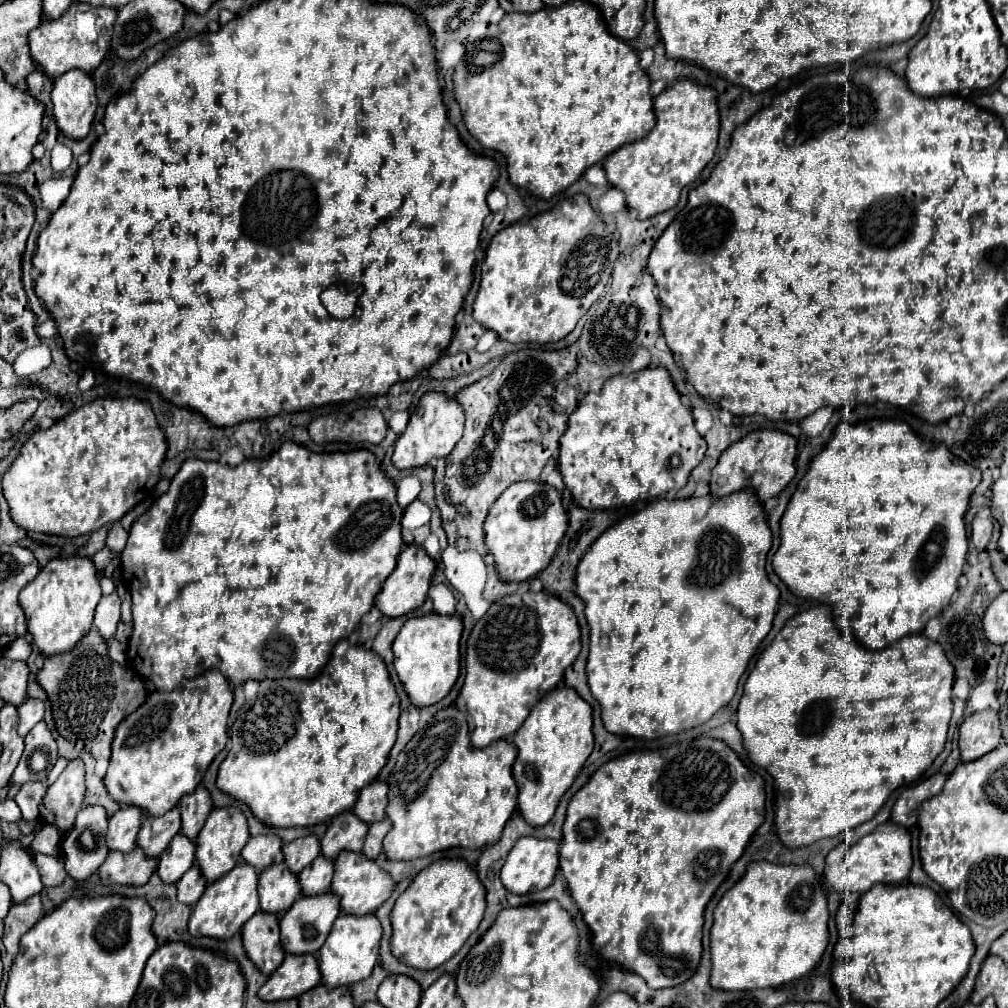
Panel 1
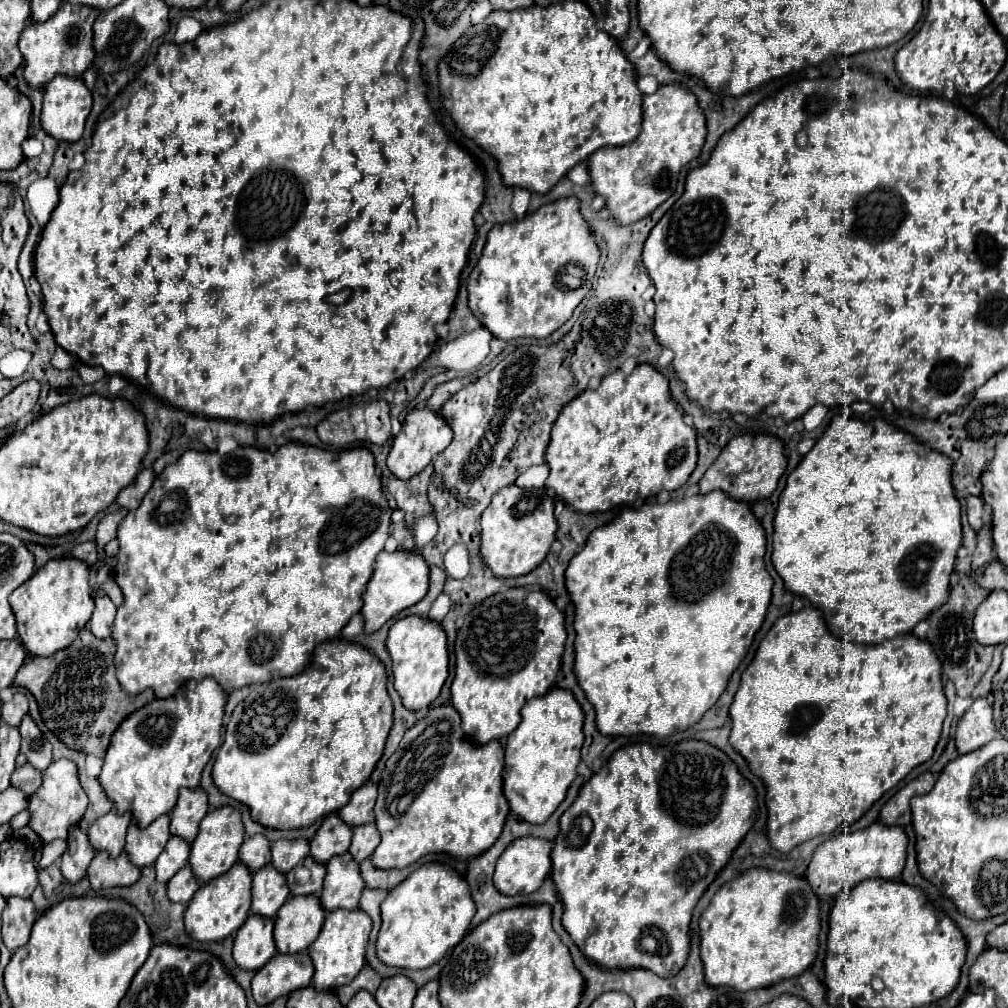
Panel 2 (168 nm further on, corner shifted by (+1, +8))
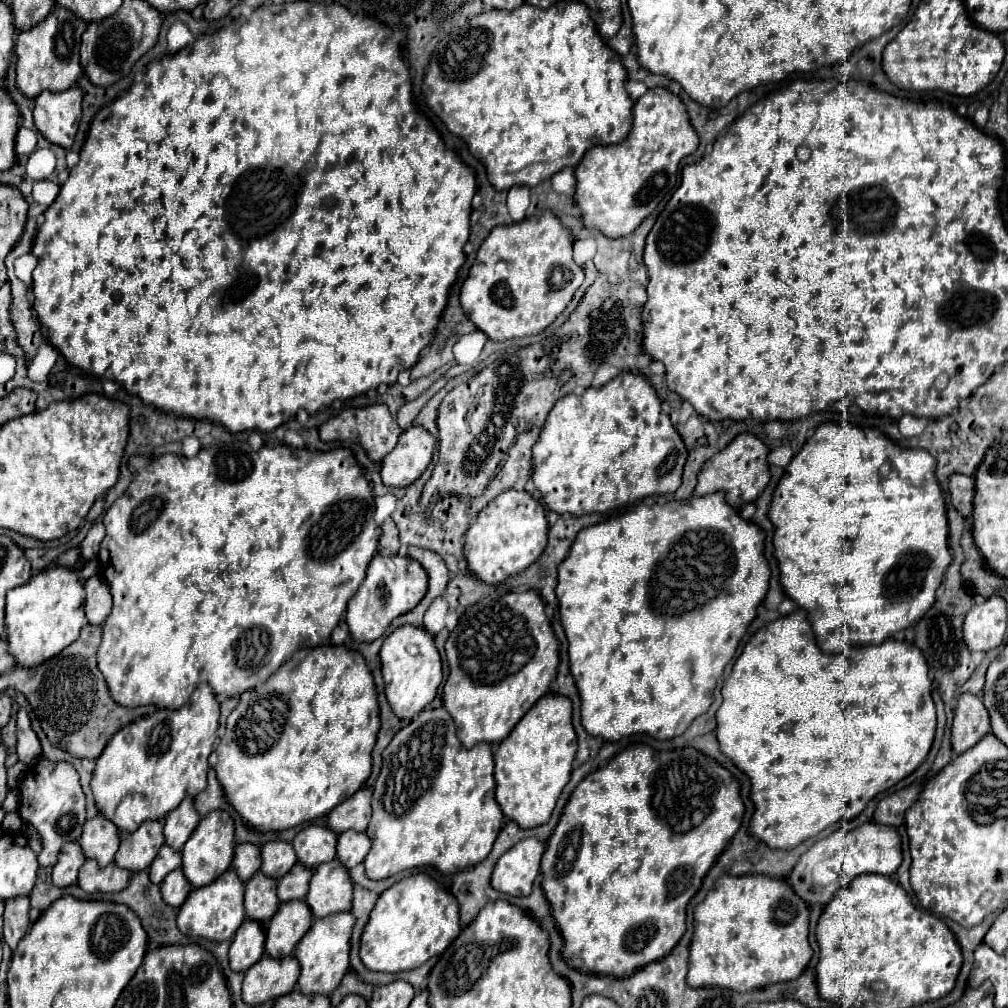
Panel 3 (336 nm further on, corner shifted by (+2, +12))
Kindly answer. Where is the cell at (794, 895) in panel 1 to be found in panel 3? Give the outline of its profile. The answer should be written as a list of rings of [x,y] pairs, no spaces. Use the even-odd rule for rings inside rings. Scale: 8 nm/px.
[[[721,875],[707,897],[695,907],[695,933],[689,947],[687,983],[691,987],[727,987],[733,991],[751,991],[773,983],[793,981],[803,973],[813,955],[807,943],[807,929],[809,909],[805,901],[801,901],[801,897],[789,889],[785,879],[761,875]]]

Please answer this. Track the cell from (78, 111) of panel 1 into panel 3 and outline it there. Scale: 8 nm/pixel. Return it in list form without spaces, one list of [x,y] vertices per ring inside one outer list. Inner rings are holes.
[[[65,89],[65,93],[41,93],[33,111],[37,131],[53,145],[69,149],[81,119],[81,89]]]

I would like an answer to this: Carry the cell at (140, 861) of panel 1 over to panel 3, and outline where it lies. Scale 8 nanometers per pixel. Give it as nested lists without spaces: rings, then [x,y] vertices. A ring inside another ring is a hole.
[[[85,861],[79,869],[79,887],[87,893],[117,893],[129,885],[131,871],[117,867],[115,863],[99,867],[95,861]]]

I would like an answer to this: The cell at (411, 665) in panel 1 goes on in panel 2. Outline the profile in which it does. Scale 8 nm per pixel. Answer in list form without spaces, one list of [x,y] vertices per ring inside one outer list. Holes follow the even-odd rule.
[[[408,615],[390,627],[386,647],[392,657],[394,687],[400,693],[402,703],[410,711],[428,707],[440,695],[444,681],[448,679],[448,643],[442,625],[426,617]]]

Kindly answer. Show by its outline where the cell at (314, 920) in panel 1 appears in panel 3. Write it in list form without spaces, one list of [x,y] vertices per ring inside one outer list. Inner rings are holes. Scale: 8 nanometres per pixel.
[[[305,901],[281,903],[267,927],[265,951],[269,957],[287,957],[293,953],[299,939],[309,931],[313,915]]]

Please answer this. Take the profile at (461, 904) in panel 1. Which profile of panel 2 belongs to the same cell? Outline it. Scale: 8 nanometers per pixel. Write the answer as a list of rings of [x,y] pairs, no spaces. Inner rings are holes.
[[[424,863],[384,899],[376,953],[390,967],[426,969],[464,939],[474,913],[468,881],[446,863]]]

